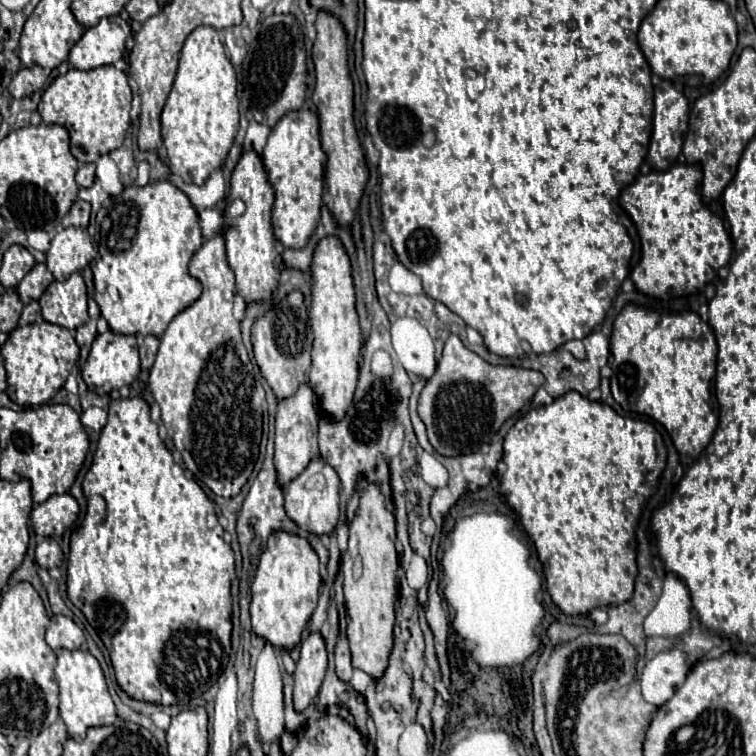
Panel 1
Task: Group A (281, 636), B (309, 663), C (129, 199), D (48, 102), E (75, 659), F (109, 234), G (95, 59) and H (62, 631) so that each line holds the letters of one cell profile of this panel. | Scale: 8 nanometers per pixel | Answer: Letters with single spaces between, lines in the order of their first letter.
A
B
C F
D
E
G
H

